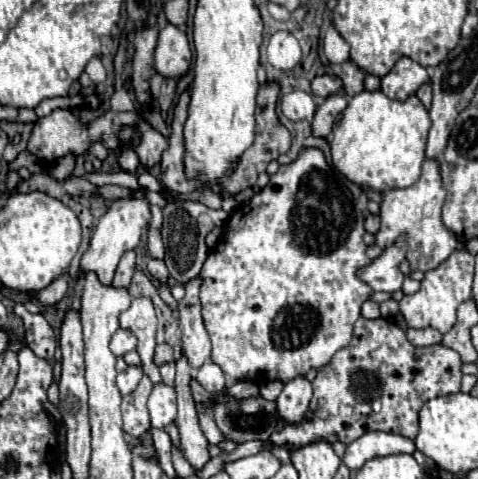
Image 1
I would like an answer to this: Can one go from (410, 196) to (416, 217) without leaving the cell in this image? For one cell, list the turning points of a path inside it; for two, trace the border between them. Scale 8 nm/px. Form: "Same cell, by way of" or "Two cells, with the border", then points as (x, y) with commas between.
Same cell, by way of (412, 209)

